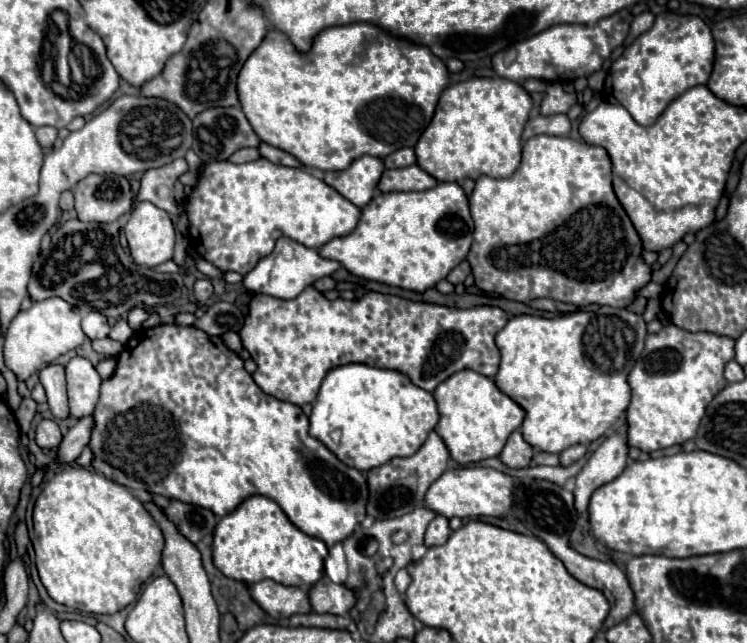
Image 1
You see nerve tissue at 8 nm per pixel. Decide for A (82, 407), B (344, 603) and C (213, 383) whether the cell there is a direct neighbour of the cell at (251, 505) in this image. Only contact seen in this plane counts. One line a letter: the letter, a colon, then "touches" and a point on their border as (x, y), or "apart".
A: apart
B: touches (316, 582)
C: touches (282, 511)

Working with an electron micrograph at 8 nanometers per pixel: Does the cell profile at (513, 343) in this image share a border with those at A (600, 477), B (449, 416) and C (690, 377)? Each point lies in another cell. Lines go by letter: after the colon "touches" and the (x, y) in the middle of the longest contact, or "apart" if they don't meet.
A: touches (613, 427)
B: touches (512, 399)
C: touches (628, 376)

